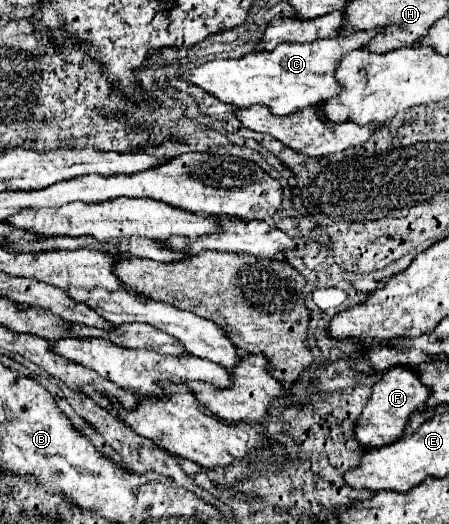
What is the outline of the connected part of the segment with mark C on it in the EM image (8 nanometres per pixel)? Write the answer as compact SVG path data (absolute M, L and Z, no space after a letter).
M355 30L351 34L339 34L337 38L315 40L309 44L279 44L273 52L251 52L239 60L207 62L199 68L185 70L181 78L217 96L221 102L229 102L239 108L265 104L273 114L287 116L337 96L343 90L335 78L339 60L343 60L351 50L365 48L373 36L375 32L371 30Z

